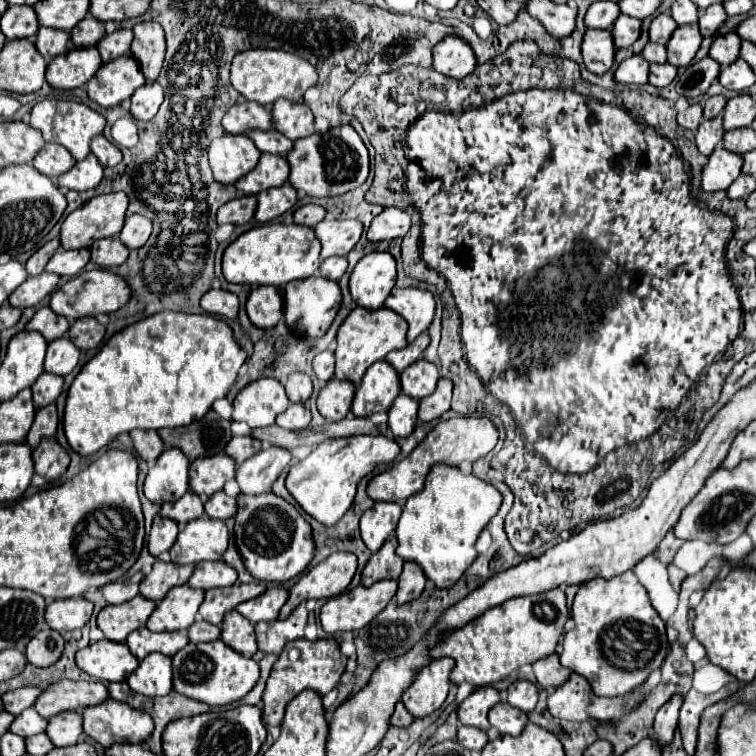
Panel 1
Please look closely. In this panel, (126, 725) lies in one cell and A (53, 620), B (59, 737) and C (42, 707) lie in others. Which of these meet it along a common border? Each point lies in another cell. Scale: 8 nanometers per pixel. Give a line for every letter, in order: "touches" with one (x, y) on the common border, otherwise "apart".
A: apart
B: touches (82, 724)
C: touches (94, 705)

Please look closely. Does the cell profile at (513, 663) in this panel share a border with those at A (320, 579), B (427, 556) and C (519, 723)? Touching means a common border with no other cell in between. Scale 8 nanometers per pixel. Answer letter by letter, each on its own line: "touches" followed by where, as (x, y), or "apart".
A: apart
B: apart
C: apart

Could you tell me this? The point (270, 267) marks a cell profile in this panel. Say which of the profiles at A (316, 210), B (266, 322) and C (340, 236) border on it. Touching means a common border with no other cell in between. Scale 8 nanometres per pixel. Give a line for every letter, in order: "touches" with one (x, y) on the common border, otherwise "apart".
A: touches (303, 224)
B: touches (267, 286)
C: touches (319, 241)

